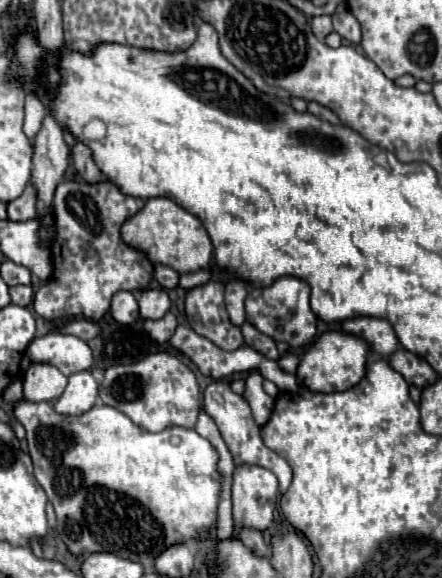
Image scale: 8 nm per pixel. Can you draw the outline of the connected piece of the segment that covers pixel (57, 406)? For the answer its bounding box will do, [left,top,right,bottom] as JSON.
[54,372,98,416]

